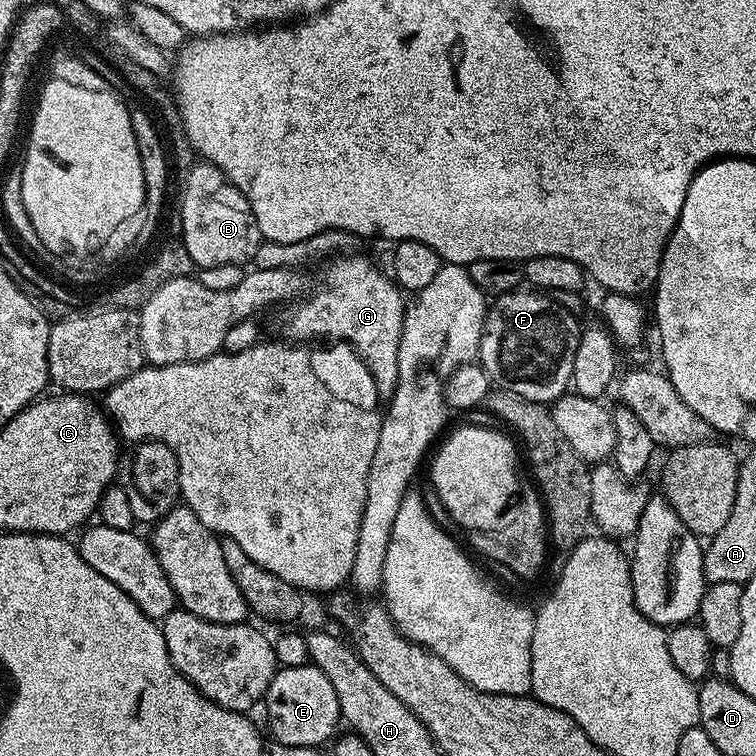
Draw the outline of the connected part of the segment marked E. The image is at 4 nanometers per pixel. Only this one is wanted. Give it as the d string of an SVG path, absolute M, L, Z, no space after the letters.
M311 662L277 670L264 695L263 708L268 715L272 740L277 744L302 747L305 750L316 748L329 739L328 744L337 735L336 727L342 724L338 694L334 694L330 678L326 678L326 674L322 674L322 670L318 670Z

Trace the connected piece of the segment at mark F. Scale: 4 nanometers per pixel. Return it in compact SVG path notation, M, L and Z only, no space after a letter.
M539 290L524 291L506 292L491 301L484 317L478 363L493 385L548 406L569 391L582 324L556 301L559 299Z

